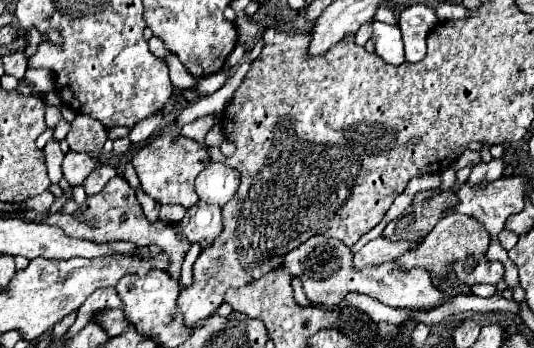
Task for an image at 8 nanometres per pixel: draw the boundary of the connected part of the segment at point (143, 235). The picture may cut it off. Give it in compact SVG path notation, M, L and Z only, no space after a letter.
M114 176L106 188L100 194L88 196L86 204L78 206L74 200L66 202L64 208L52 216L46 214L38 214L38 212L28 212L28 220L32 222L48 222L48 224L56 224L60 226L66 234L74 236L74 238L86 238L92 242L114 242L114 240L130 240L136 246L148 246L148 244L156 244L160 246L170 257L170 265L167 273L176 282L180 280L180 268L184 262L184 256L190 248L190 242L186 238L176 238L176 226L170 222L162 222L158 220L156 224L150 224L136 200L134 190L130 188L130 184L122 178L122 176Z

